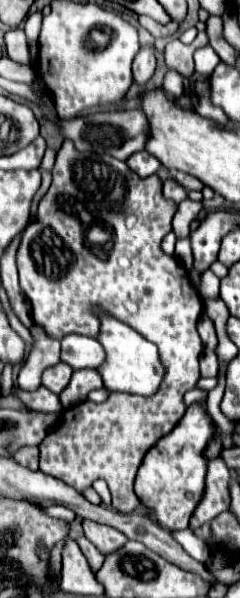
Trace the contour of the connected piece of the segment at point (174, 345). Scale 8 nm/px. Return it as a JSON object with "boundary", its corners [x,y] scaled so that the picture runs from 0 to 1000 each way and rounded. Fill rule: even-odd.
{"boundary":[[[267,232],[217,283],[217,309],[167,333],[150,363],[92,390],[92,403],[67,423],[83,480],[125,500],[133,533],[208,567],[250,570],[292,557],[408,564],[417,533],[392,527],[392,513],[417,513],[442,527],[533,540],[667,584],[692,630],[650,661],[583,664],[533,657],[458,657],[450,671],[433,674],[325,674],[258,687],[242,717],[208,721],[208,727],[167,741],[167,784],[183,791],[258,801],[317,821],[375,814],[392,801],[433,801],[467,824],[467,848],[500,858],[550,858],[592,844],[558,824],[567,788],[608,754],[667,731],[700,727],[758,701],[775,687],[758,661],[817,647],[833,634],[825,600],[850,574],[817,547],[842,530],[842,500],[800,483],[783,457],[742,440],[742,433],[700,430],[667,416],[675,400],[717,386],[725,356],[733,343],[675,329],[675,306],[658,293],[583,299],[517,269],[492,269],[467,259],[325,253],[292,232]]]}

